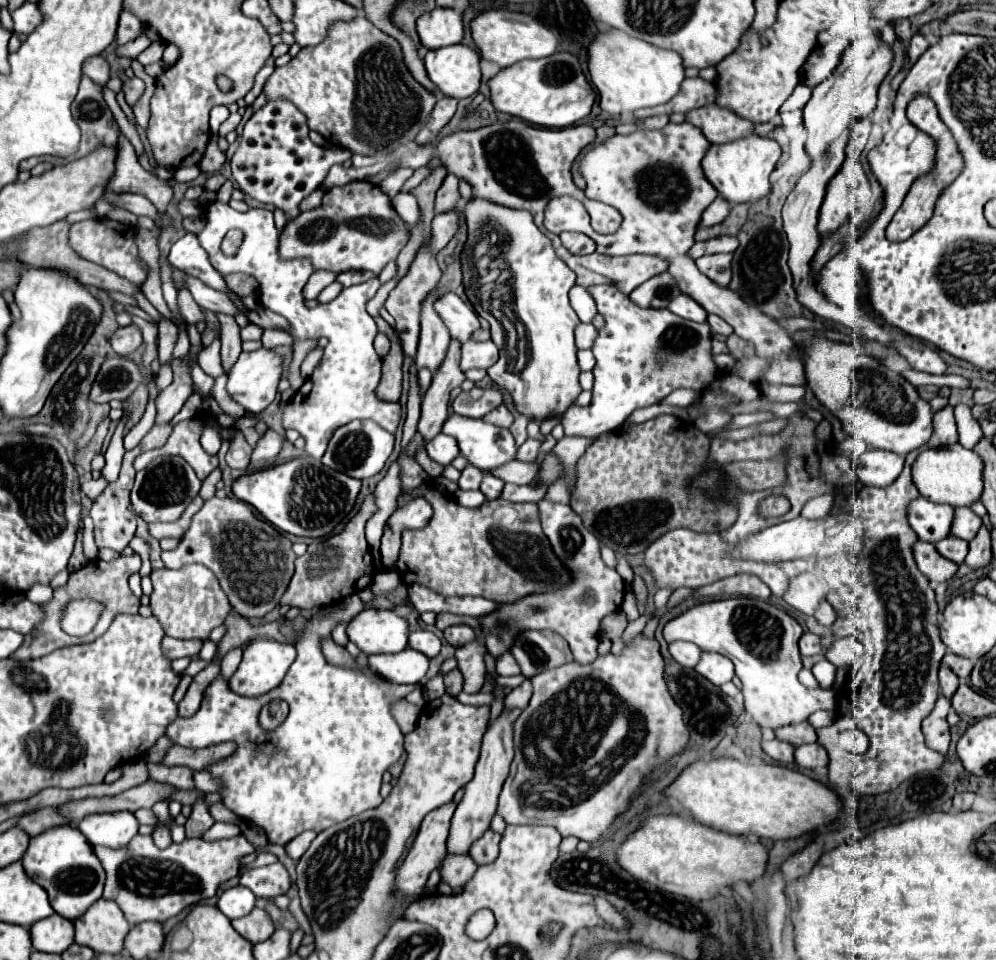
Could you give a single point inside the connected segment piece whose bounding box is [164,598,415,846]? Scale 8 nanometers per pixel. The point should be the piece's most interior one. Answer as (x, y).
(324, 763)

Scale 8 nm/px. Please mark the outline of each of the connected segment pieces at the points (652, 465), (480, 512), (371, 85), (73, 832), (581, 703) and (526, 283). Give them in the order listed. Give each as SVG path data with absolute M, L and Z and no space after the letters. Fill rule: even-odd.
M660 414L644 424L630 424L628 430L624 426L600 436L596 440L596 444L592 444L592 448L588 448L584 452L584 456L576 462L576 482L574 482L574 488L570 490L572 498L570 498L570 508L574 508L574 512L578 516L582 516L582 522L584 526L594 532L594 536L608 548L616 548L614 552L616 554L638 554L638 552L644 552L656 538L660 538L664 532L668 530L674 530L674 528L692 528L692 530L698 530L698 532L712 532L712 530L722 530L722 528L728 528L734 520L736 520L736 508L732 504L718 504L718 502L712 502L710 496L704 498L702 492L696 492L696 490L690 490L688 488L688 478L692 478L692 474L700 472L704 466L706 466L706 456L708 456L708 446L710 446L710 440L704 432L698 430L696 424L690 424L690 422L682 422L680 418L672 416L672 414Z
M422 484L404 494L404 500L426 498L434 510L430 522L420 530L402 532L402 548L394 570L404 584L422 584L446 598L452 596L482 596L496 602L516 602L528 594L554 592L572 582L572 572L564 568L564 562L552 552L550 542L544 536L540 524L538 504L512 504L506 500L488 500L480 508L464 508L450 494L440 492L432 484Z
M358 14L348 22L334 22L320 44L302 48L290 64L276 68L264 84L262 94L266 100L284 98L292 102L306 116L308 128L320 134L330 134L330 142L334 146L348 148L352 154L370 154L376 158L384 158L398 146L412 142L420 128L428 122L428 116L438 100L436 94L424 90L424 86L412 78L402 60L400 44L376 28L364 14Z
M56 826L38 834L36 838L30 838L30 846L22 856L22 864L26 874L48 892L56 914L68 920L76 920L98 898L102 898L104 868L84 834L80 834L76 828Z
M640 632L630 640L630 644L626 644L626 648L620 654L608 652L606 656L598 656L592 664L568 662L568 664L562 664L560 668L552 668L548 672L540 672L540 674L532 676L530 682L534 688L530 704L522 710L522 714L514 722L514 750L516 750L516 754L512 760L512 770L502 786L502 792L500 792L498 814L504 816L504 820L508 824L548 824L548 826L554 826L562 836L576 836L580 840L594 842L598 836L604 834L604 830L608 830L614 816L620 814L628 806L630 796L640 786L644 774L650 772L652 768L656 768L658 764L662 764L664 760L668 760L670 756L678 754L688 742L688 728L684 726L682 710L672 700L672 696L666 688L666 682L664 682L664 660L660 656L660 644L656 642L656 638L646 638Z
M480 198L468 200L462 212L468 226L468 240L460 256L462 282L468 300L474 310L488 320L492 340L500 348L500 358L488 368L488 376L510 392L520 414L534 420L544 420L550 414L564 414L582 392L578 384L578 348L574 344L574 328L580 320L568 302L568 292L576 284L576 274L556 256L552 242L538 230L530 212L504 208ZM486 222L498 224L506 234L508 246L502 246L502 256L510 270L510 278L502 284L502 290L490 292L488 298L480 294L480 286L476 286L472 278L472 246L480 240L480 228Z

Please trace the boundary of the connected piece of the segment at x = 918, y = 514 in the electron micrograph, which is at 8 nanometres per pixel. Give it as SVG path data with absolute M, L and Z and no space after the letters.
M920 496L908 508L908 522L912 530L920 536L920 540L936 544L938 540L950 536L952 514L954 514L952 506L934 504Z

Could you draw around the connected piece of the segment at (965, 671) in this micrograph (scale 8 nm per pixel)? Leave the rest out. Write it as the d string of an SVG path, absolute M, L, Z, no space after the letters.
M946 652L946 656L942 658L942 662L948 664L960 680L968 680L968 676L970 676L970 672L972 672L972 668L974 668L974 662L972 662L972 660L962 658L962 656L956 656L956 654L952 654L952 652Z

